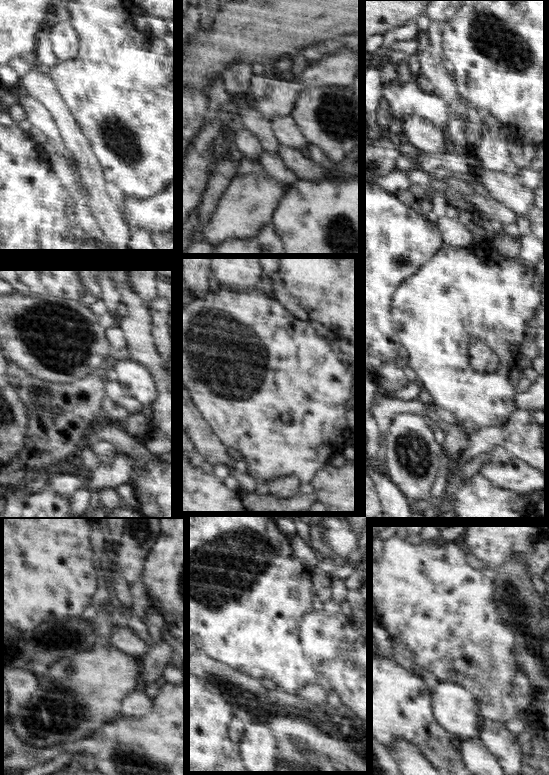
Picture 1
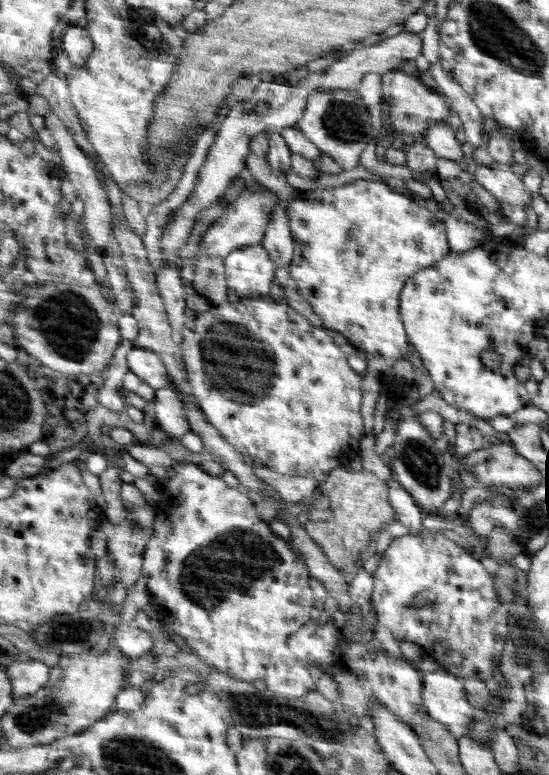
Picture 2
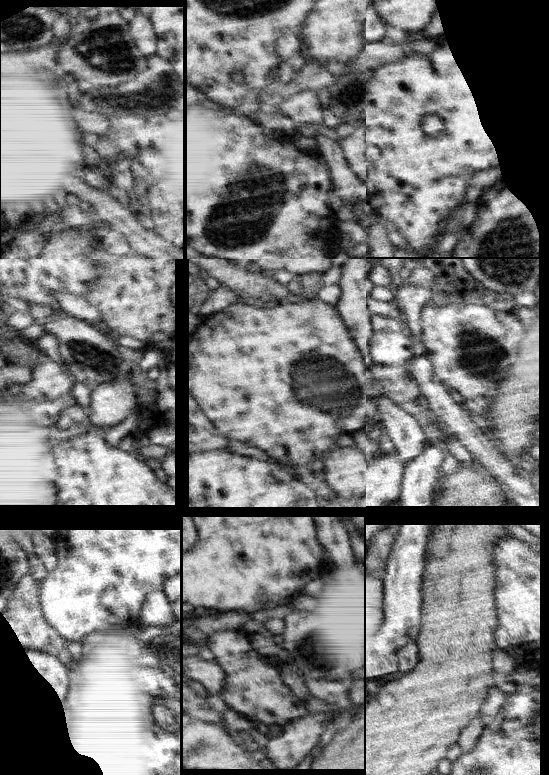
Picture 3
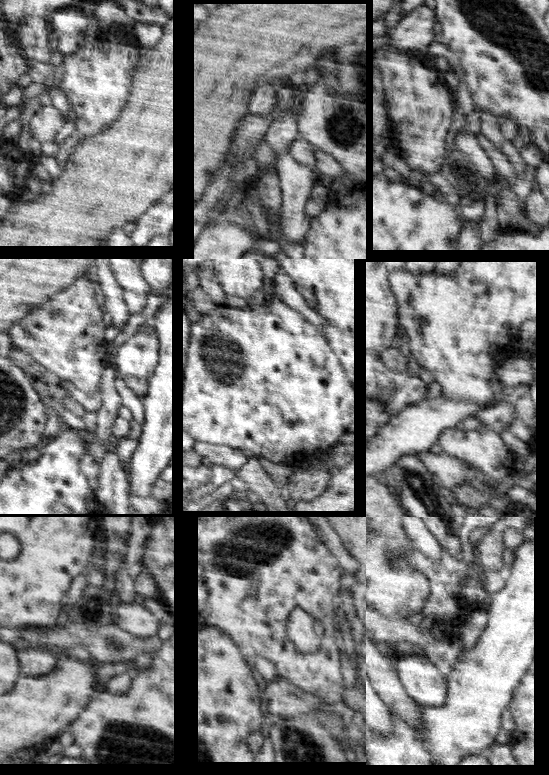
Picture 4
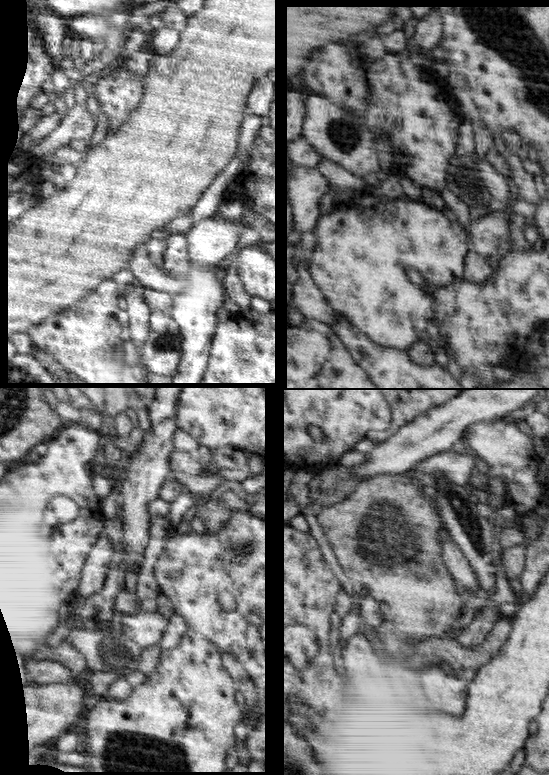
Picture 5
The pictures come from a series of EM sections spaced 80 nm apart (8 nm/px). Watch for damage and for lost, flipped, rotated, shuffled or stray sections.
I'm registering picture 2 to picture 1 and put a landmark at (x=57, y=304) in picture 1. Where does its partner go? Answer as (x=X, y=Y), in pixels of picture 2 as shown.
(x=69, y=292)

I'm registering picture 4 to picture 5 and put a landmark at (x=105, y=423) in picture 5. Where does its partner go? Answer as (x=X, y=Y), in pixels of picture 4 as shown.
(x=104, y=422)

